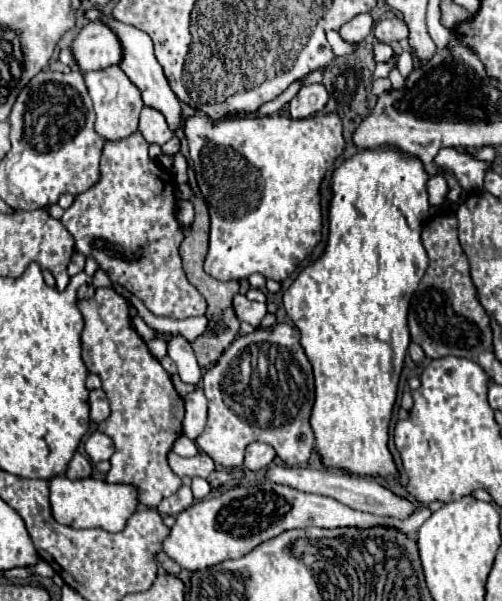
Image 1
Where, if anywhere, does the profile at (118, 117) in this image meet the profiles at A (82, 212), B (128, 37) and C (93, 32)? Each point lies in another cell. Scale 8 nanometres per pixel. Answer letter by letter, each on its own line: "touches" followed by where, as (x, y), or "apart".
A: touches (124, 137)
B: touches (132, 83)
C: touches (101, 68)

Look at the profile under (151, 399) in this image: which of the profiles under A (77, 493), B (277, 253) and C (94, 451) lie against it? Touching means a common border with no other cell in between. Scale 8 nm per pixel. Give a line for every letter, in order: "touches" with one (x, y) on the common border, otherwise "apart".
A: touches (125, 483)
B: apart
C: touches (111, 441)

